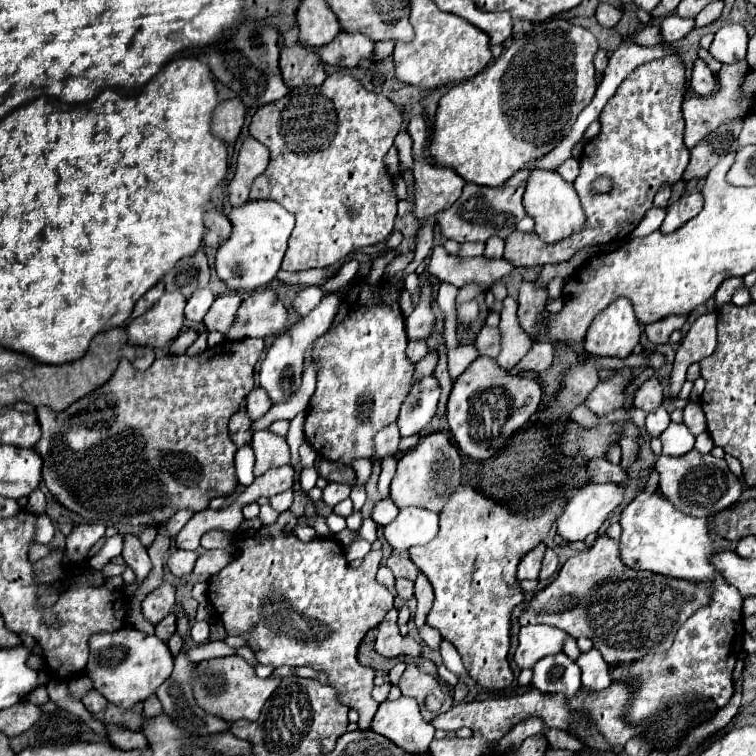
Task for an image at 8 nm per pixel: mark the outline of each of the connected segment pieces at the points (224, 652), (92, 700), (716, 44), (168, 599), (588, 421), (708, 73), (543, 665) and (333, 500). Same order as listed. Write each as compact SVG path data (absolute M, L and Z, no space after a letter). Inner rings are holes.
M208 641L187 651L189 661L195 663L205 659L224 657L235 653L236 649L229 647L224 641Z
M93 689L93 691L89 691L89 693L83 697L83 705L87 707L87 711L89 711L91 715L97 715L99 711L105 709L107 699L105 699L101 693L97 693L97 691Z
M723 25L709 47L709 53L721 63L735 63L745 57L747 51L747 31L743 25Z
M161 583L157 589L153 589L151 593L147 593L147 597L141 603L141 611L143 617L149 623L157 623L161 621L173 607L175 603L175 587L173 583Z
M584 405L576 407L569 415L569 419L573 422L584 425L588 428L597 428L599 421L596 415L588 410Z
M697 59L693 65L693 75L691 75L691 87L695 89L697 95L711 95L715 85L715 75L713 71L707 67L707 63L703 59Z
M565 653L549 655L535 663L533 685L541 693L563 693L573 699L581 689L581 669Z
M329 483L329 485L323 489L323 501L333 507L333 505L337 505L339 501L347 499L347 497L349 497L349 491L351 491L349 485L343 485L343 483Z

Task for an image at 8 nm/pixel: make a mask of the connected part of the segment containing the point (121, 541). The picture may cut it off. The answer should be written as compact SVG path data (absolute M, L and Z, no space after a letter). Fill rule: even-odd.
M117 533L115 537L109 537L107 543L105 543L105 547L103 547L95 557L89 559L91 567L93 567L93 569L101 569L101 567L103 567L105 563L109 563L113 557L121 555L123 545L125 545L125 537L127 537L125 533Z

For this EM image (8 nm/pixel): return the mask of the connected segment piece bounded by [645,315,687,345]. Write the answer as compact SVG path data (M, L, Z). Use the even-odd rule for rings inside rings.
M669 315L669 317L665 317L665 319L657 321L657 323L649 323L649 325L645 327L645 335L647 335L649 341L655 343L655 345L667 343L669 337L671 337L671 333L673 333L675 329L681 329L681 327L683 327L685 319L687 319L687 317Z

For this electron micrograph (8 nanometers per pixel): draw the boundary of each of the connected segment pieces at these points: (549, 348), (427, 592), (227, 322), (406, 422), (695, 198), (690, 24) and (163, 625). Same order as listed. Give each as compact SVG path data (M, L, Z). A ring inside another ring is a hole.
M533 343L529 353L511 369L513 375L521 373L521 371L533 371L533 373L543 373L551 367L553 363L553 345L551 343Z
M419 573L417 581L415 581L415 599L417 599L417 613L415 613L415 625L423 627L425 625L425 617L433 605L433 587L427 581L427 577L423 573Z
M239 293L219 295L203 319L205 327L209 331L219 331L225 335L229 331L229 327L233 325L233 319L237 315L237 307L241 307L241 301L243 299Z
M435 375L421 377L417 383L413 383L397 417L401 437L417 435L433 419L439 397L441 397L441 385Z
M699 191L683 195L679 201L669 205L667 217L661 225L661 231L663 233L673 233L681 225L685 225L689 219L693 219L701 209L703 209L703 195Z
M667 15L661 21L661 33L663 33L665 41L677 41L677 39L685 37L691 29L695 29L695 21L679 17L679 15Z
M169 613L161 623L155 625L155 635L161 639L161 641L169 641L169 637L175 633L175 615Z

